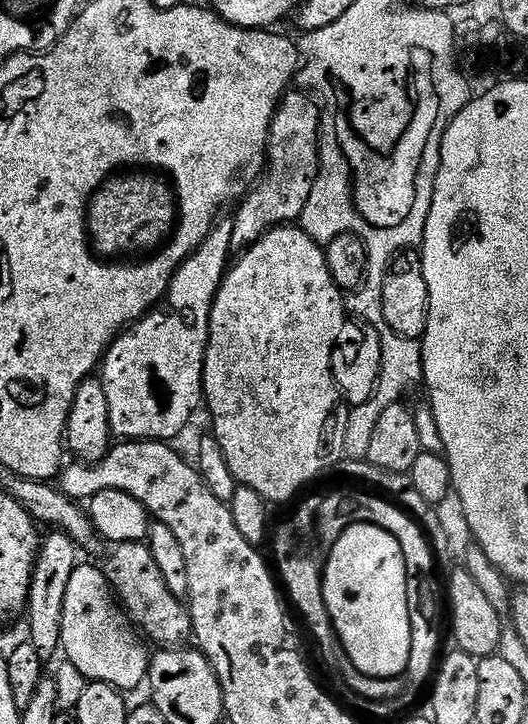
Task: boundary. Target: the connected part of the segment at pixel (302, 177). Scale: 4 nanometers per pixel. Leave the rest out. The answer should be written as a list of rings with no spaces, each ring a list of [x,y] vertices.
[[[289,90],[284,93],[266,133],[268,151],[264,175],[235,209],[236,216],[232,220],[233,249],[249,248],[271,228],[292,226],[299,221],[319,174],[321,111],[321,105],[305,91]]]

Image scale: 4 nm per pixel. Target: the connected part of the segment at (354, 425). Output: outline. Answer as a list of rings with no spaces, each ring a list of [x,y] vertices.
[[[381,340],[381,374],[377,382],[376,391],[372,399],[364,404],[357,404],[351,409],[352,413],[344,420],[344,455],[348,460],[367,460],[370,442],[374,439],[374,429],[378,426],[378,418],[399,405],[400,400],[411,388],[420,388],[424,379],[424,363],[420,353],[421,341],[408,340]]]

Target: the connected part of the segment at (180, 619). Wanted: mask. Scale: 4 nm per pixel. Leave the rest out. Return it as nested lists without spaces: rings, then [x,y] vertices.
[[[147,543],[117,544],[111,549],[108,561],[102,564],[104,577],[133,625],[156,646],[180,646],[192,636],[192,613],[181,597],[175,596],[154,562],[154,554]]]

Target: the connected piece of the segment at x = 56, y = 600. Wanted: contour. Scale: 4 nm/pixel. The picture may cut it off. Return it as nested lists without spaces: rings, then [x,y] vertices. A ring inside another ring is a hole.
[[[59,530],[51,531],[50,534],[49,537],[46,536],[41,541],[40,552],[36,557],[35,570],[32,571],[31,588],[28,591],[28,607],[26,609],[26,621],[28,620],[28,626],[30,628],[28,642],[34,646],[44,661],[49,661],[61,649],[62,610],[65,608],[67,583],[70,582],[70,577],[75,568],[78,567],[78,559],[76,560],[78,548],[72,539]]]

